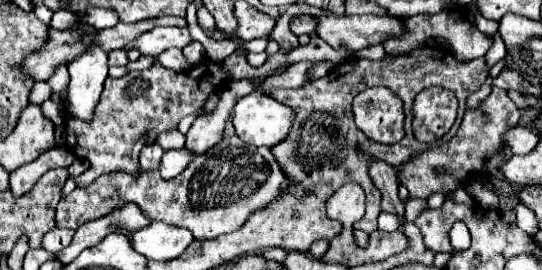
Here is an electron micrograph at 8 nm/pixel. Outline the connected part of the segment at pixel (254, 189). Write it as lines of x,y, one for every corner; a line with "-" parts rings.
227,133
223,141
205,151
201,157
193,157
189,167
169,181
163,179
159,171
141,171
139,177
129,177
129,173
115,171
97,177
87,187
75,187
73,193
59,201
55,219
57,227
79,229
79,225
107,215
117,205
133,201
153,221
185,227
195,239
215,239
219,235
237,231
255,211
269,207
283,195
293,195
295,199
303,201
305,189
297,187
281,169
271,149
247,145
235,133

